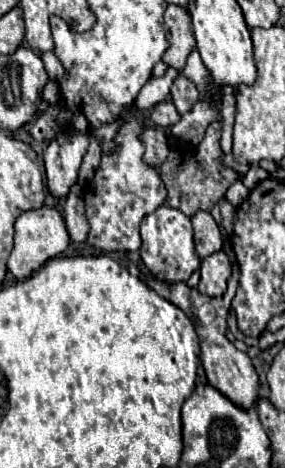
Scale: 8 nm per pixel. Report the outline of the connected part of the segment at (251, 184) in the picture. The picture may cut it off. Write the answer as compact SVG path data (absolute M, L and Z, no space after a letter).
M253 164L242 182L249 189L253 189L261 180L269 177L269 174L262 169L258 164Z

